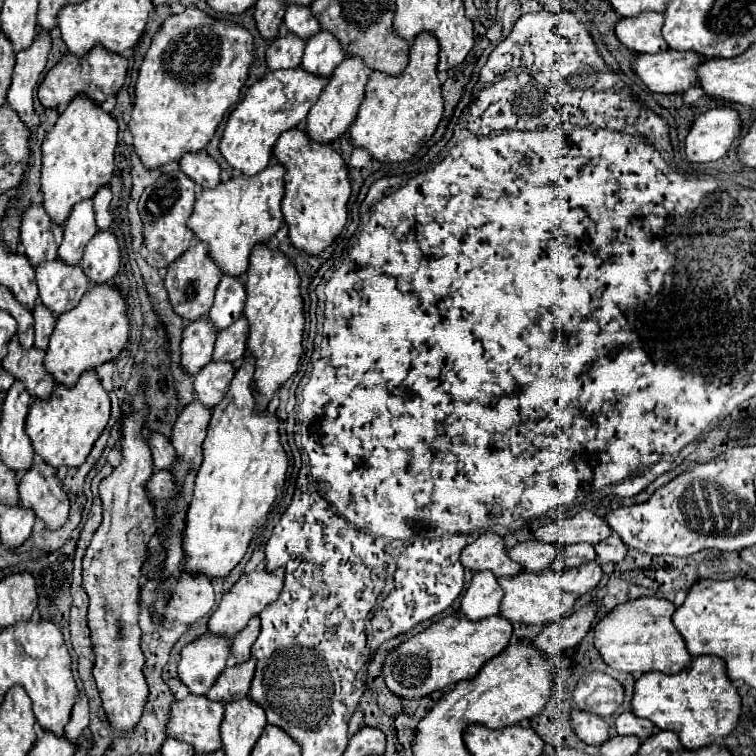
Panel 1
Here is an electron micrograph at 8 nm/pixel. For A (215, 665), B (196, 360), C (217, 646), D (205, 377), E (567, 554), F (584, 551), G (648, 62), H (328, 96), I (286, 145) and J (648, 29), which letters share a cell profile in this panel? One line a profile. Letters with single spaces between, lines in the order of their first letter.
A C
B
D
E F
G
H
I
J

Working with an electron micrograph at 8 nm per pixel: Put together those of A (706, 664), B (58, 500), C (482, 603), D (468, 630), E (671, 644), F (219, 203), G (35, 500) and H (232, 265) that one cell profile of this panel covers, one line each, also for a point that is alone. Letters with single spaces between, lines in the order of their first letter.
A
B G
C
D
E
F H

